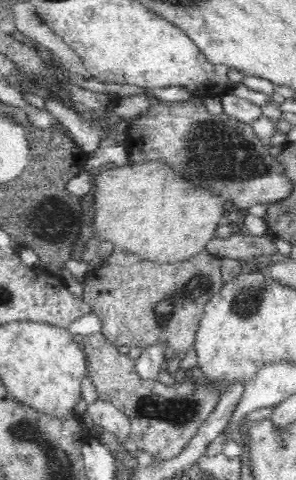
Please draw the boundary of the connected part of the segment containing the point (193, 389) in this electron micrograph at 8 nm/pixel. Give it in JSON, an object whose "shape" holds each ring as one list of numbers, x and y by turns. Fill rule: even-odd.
{"shape":[[101,332,83,336,81,349,87,358,87,377,95,384,99,400,110,402,120,410,131,421,131,439,138,449,161,461,178,459,187,450,204,422,215,412,220,393,226,390,222,383,197,385,191,376,181,376,174,387,160,381,142,381,134,372,135,362,127,354,118,353,118,347]]}

